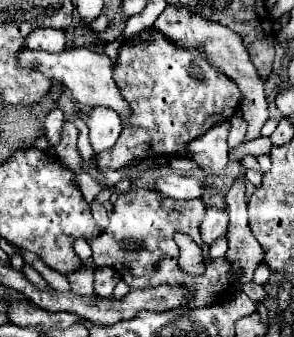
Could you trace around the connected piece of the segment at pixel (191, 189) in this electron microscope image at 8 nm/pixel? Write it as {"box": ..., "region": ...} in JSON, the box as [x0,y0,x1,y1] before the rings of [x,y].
{"box":[155,174,203,200],"region":[[[165,174],[155,180],[155,188],[175,200],[191,200],[191,198],[201,198],[203,186],[199,180],[191,176],[179,176],[179,174]]]}

